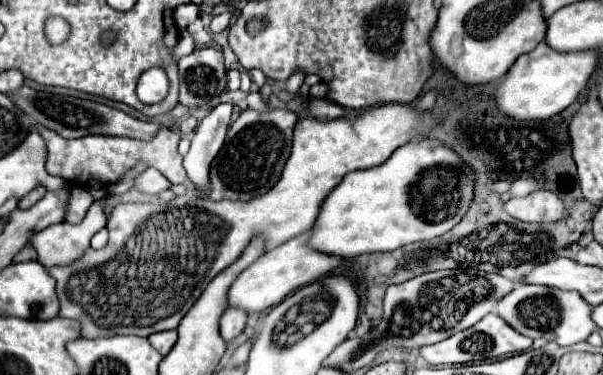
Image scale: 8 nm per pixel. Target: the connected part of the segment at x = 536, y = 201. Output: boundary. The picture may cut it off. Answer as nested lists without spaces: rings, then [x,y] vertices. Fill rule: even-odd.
[[[531,192],[529,196],[523,196],[523,198],[511,198],[505,202],[505,210],[513,218],[523,222],[557,222],[565,216],[565,206],[553,192]]]

